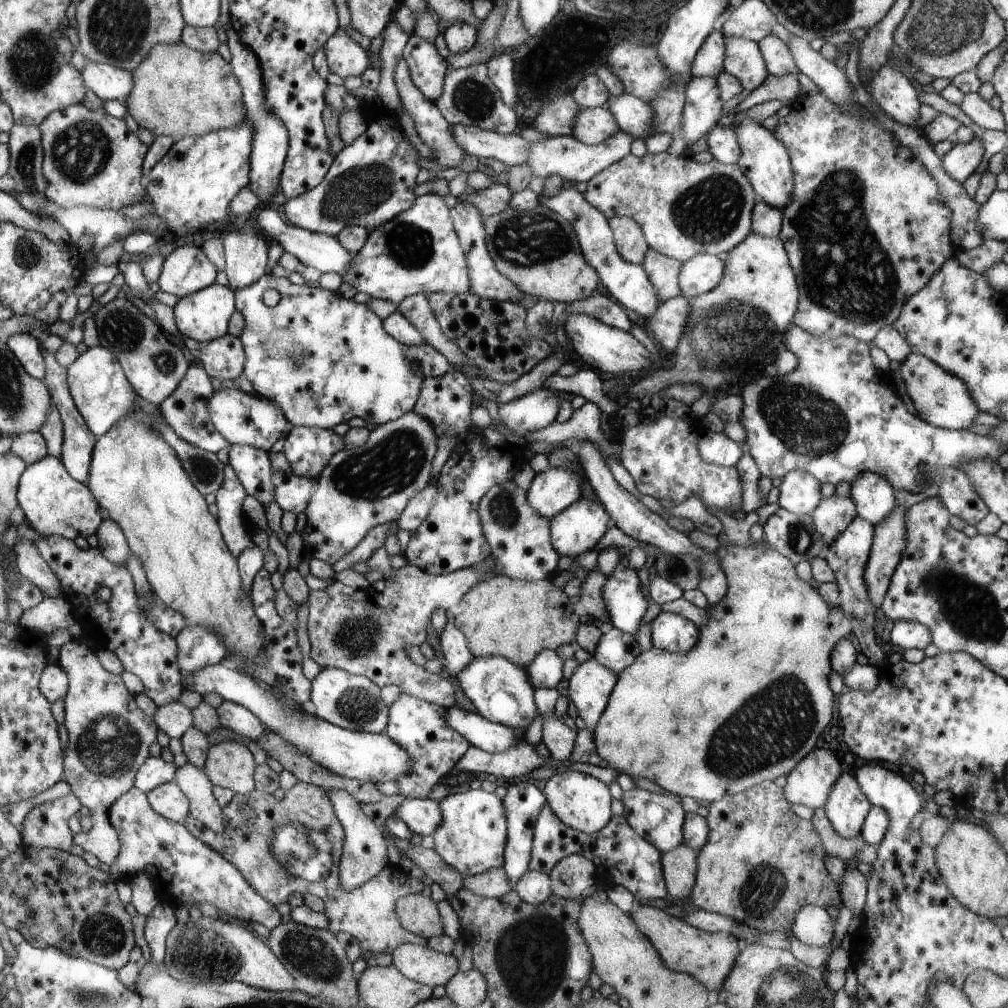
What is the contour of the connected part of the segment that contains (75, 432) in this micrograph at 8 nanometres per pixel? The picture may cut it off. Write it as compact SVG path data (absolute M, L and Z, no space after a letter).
M42 347L41 351L43 352L47 370L43 380L50 388L51 400L59 410L63 422L63 445L59 458L76 480L86 484L87 476L90 472L91 461L92 458L94 458L94 448L98 442L98 437L90 432L90 429L86 426L86 421L84 420L83 415L75 405L75 401L68 388L67 370L58 364L58 361L55 359L55 354L49 354Z

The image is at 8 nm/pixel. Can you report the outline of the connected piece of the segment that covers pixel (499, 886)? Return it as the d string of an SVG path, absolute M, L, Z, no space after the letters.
M503 866L496 867L482 874L465 876L463 887L469 888L477 895L496 898L513 890L513 884Z

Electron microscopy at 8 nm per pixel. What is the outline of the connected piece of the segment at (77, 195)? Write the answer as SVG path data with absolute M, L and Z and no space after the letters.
M83 103L70 105L51 112L37 127L42 133L43 177L46 179L44 194L56 206L70 209L82 205L118 211L138 202L145 194L142 183L143 160L148 147L140 141L137 133L126 127L122 119L108 114L103 107L92 111Z

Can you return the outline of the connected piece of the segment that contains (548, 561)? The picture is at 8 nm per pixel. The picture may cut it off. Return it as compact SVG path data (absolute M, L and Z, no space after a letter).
M513 479L491 486L480 502L479 514L491 546L490 557L497 560L486 579L494 575L508 575L530 582L552 579L558 573L559 556L552 544L551 524L529 503L527 490L520 488Z

